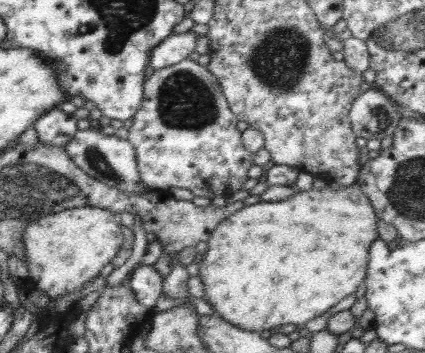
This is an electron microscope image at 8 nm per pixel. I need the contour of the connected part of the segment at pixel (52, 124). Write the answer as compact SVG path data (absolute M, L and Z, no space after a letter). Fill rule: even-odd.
M58 106L39 116L32 127L37 131L41 143L49 147L65 147L77 133L77 121L75 116L66 114Z

